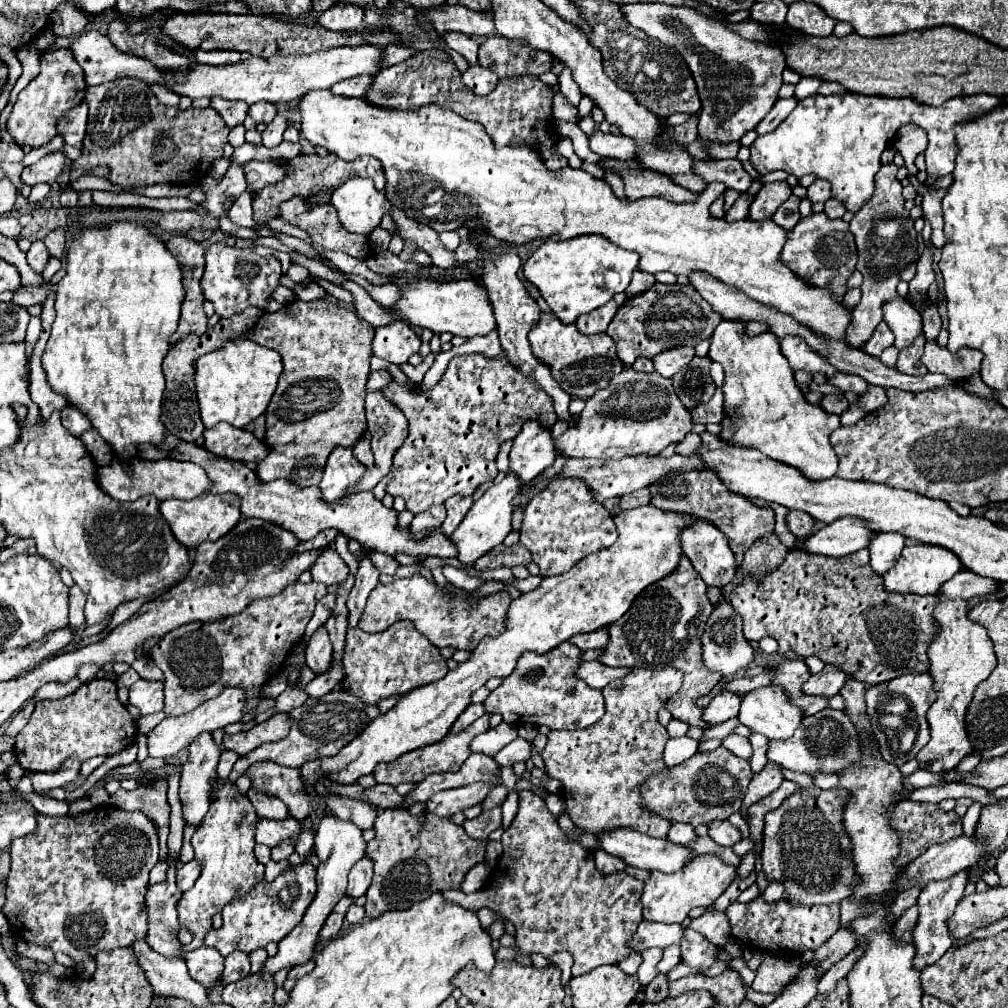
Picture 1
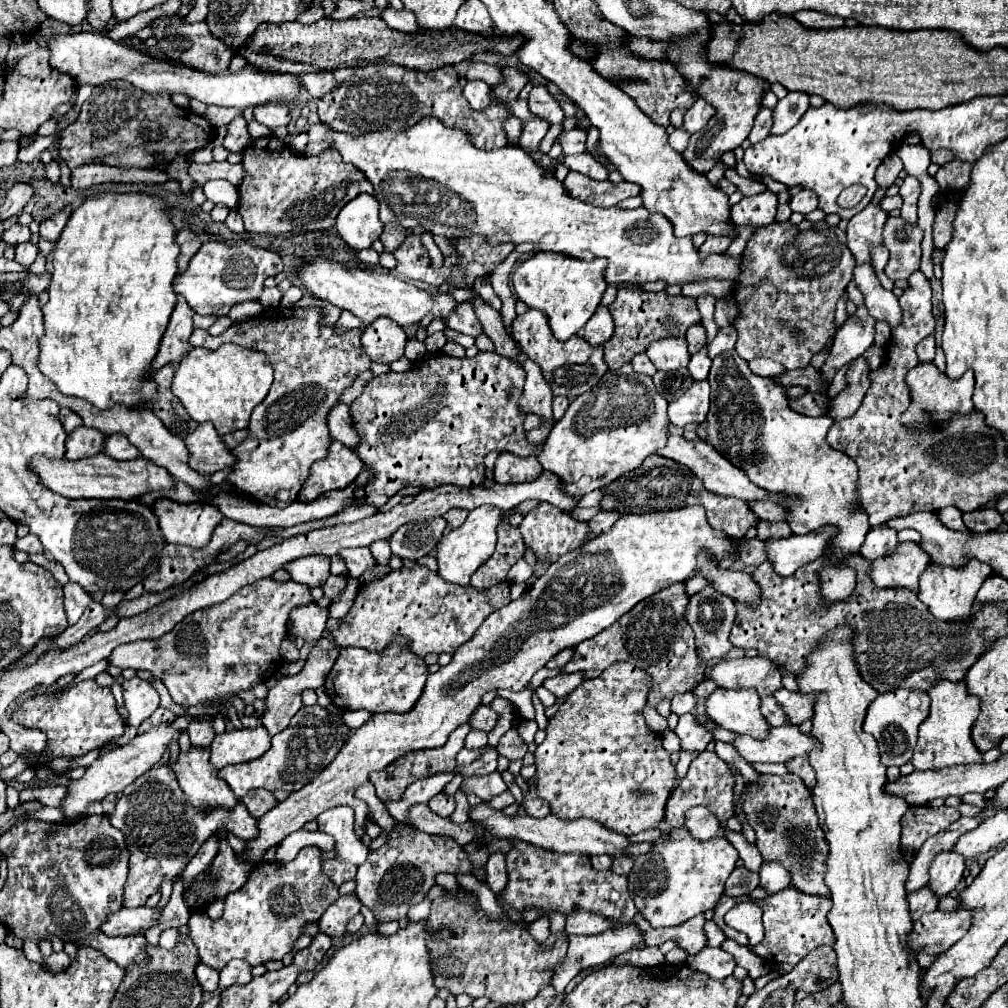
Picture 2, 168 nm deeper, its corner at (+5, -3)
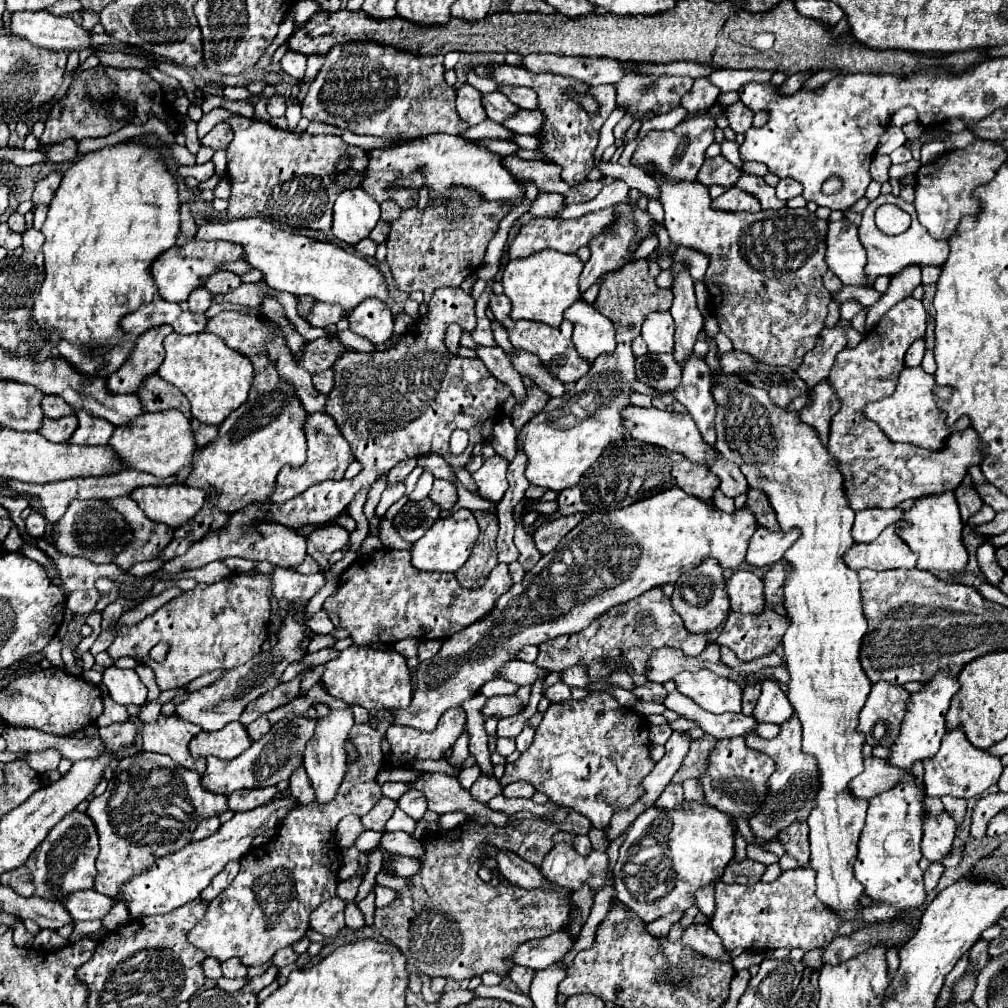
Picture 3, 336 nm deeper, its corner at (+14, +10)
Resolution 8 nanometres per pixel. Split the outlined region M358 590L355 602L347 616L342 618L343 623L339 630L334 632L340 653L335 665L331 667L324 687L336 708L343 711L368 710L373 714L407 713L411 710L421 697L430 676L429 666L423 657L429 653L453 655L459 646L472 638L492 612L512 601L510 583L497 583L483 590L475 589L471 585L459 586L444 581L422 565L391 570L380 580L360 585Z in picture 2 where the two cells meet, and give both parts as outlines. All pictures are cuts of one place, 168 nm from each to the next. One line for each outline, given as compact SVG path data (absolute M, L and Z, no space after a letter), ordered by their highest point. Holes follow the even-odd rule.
M422 565L391 570L380 580L360 585L358 590L339 630L334 632L336 644L375 652L384 650L393 637L400 635L408 638L412 653L420 657L429 653L453 655L459 646L472 638L492 612L512 601L510 583L497 583L483 590L471 585L459 586L444 581Z
M398 635L381 651L372 652L355 646L340 647L339 657L331 667L324 687L335 707L343 711L407 713L421 697L429 676L429 666L423 657L412 653L408 638Z

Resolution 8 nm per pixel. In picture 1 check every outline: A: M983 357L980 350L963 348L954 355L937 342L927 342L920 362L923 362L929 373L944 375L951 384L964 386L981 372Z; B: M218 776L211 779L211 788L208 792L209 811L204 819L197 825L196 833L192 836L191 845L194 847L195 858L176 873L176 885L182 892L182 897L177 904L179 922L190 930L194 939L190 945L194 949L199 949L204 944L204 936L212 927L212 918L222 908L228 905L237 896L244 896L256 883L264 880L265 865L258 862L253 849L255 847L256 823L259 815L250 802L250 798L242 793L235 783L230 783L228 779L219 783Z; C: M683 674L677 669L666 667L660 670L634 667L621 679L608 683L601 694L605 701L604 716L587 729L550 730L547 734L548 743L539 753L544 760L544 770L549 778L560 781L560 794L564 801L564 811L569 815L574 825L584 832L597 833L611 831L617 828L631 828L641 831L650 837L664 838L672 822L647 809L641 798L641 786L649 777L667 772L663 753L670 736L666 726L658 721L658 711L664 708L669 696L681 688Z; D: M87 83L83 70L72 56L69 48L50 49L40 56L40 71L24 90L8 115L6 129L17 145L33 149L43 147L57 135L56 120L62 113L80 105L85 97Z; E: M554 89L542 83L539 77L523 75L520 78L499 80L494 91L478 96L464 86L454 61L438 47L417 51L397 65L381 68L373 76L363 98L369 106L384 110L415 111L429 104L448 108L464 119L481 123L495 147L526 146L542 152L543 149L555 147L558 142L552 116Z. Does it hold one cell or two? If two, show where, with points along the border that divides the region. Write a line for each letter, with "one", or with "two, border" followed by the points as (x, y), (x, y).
A: one
B: two, border (194, 858), (201, 864), (200, 871), (192, 886), (182, 894)
C: one
D: one
E: one

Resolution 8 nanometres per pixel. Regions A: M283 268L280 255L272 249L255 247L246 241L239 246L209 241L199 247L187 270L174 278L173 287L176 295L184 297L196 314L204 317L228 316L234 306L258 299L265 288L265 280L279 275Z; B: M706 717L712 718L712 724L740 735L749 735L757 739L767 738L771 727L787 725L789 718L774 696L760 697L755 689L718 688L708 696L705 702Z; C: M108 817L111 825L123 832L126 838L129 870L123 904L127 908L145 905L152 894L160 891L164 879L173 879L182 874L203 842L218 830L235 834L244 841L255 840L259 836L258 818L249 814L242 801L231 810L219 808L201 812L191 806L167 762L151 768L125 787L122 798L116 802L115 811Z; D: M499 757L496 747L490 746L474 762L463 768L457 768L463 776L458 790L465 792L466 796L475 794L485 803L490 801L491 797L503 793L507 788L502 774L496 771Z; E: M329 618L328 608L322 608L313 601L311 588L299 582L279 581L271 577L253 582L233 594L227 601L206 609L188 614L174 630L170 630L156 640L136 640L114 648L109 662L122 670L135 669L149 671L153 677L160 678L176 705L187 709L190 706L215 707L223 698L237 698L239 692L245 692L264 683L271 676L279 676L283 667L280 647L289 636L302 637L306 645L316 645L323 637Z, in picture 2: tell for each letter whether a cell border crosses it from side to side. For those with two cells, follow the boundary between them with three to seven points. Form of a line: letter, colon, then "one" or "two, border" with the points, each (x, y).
A: one
B: two, border (761, 697), (760, 712), (764, 719), (772, 726)
C: one
D: two, border (495, 771), (479, 774), (463, 777)
E: two, border (314, 601), (296, 607), (288, 615), (287, 629), (290, 635)

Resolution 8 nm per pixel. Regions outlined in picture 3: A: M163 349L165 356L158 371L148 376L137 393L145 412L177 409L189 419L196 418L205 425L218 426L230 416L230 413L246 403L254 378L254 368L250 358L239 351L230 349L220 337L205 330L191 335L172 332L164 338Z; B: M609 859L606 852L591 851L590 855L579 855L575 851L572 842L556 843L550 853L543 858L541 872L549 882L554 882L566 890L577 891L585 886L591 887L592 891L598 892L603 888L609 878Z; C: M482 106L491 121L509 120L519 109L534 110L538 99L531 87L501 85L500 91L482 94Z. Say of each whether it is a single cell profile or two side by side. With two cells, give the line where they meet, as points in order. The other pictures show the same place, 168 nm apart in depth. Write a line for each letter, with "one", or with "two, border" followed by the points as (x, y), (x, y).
A: two, border (156, 373), (159, 378), (175, 386), (185, 396), (193, 417)
B: one
C: two, border (499, 91), (503, 92), (519, 108)

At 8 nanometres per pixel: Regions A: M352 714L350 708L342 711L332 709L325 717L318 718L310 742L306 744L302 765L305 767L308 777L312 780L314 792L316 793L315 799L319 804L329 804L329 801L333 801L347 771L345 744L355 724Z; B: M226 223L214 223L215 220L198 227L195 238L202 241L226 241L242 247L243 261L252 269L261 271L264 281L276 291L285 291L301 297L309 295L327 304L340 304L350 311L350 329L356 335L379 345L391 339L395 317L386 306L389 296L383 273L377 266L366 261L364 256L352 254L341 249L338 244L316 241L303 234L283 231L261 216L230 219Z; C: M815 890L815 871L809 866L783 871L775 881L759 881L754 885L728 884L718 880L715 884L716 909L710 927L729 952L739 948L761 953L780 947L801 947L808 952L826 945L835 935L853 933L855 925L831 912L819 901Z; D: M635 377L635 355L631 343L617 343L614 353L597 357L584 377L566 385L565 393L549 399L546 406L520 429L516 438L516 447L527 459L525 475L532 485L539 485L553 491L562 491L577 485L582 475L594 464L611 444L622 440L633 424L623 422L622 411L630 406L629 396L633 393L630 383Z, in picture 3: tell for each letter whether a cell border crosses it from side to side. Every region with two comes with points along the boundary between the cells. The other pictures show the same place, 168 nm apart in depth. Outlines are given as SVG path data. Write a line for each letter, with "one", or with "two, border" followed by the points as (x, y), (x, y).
A: one
B: two, border (385, 303), (374, 298), (364, 299), (350, 311)
C: one
D: one

